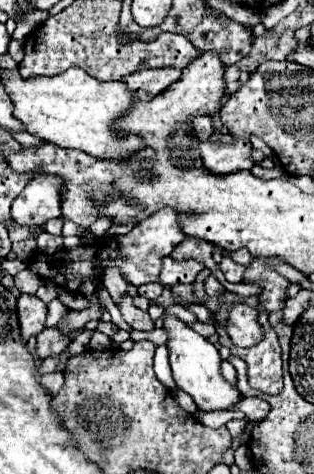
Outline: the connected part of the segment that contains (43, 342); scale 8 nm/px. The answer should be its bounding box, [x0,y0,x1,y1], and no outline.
[37,326,71,360]

